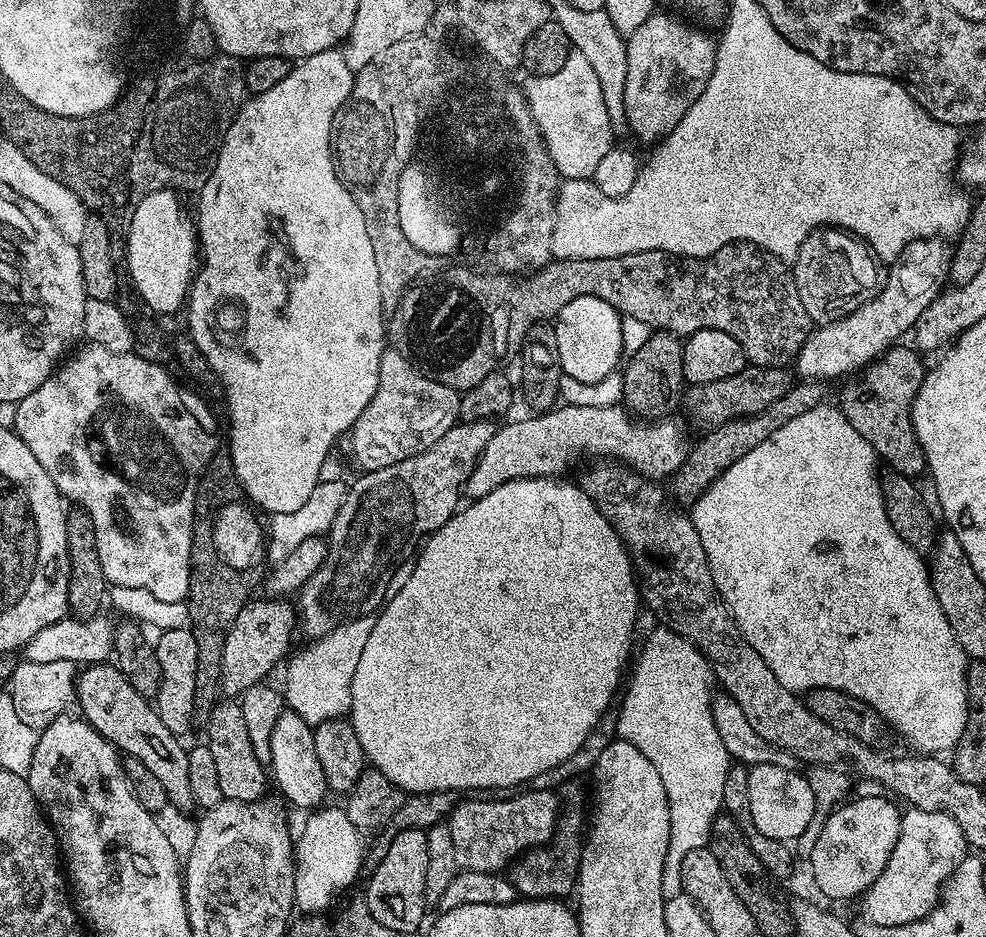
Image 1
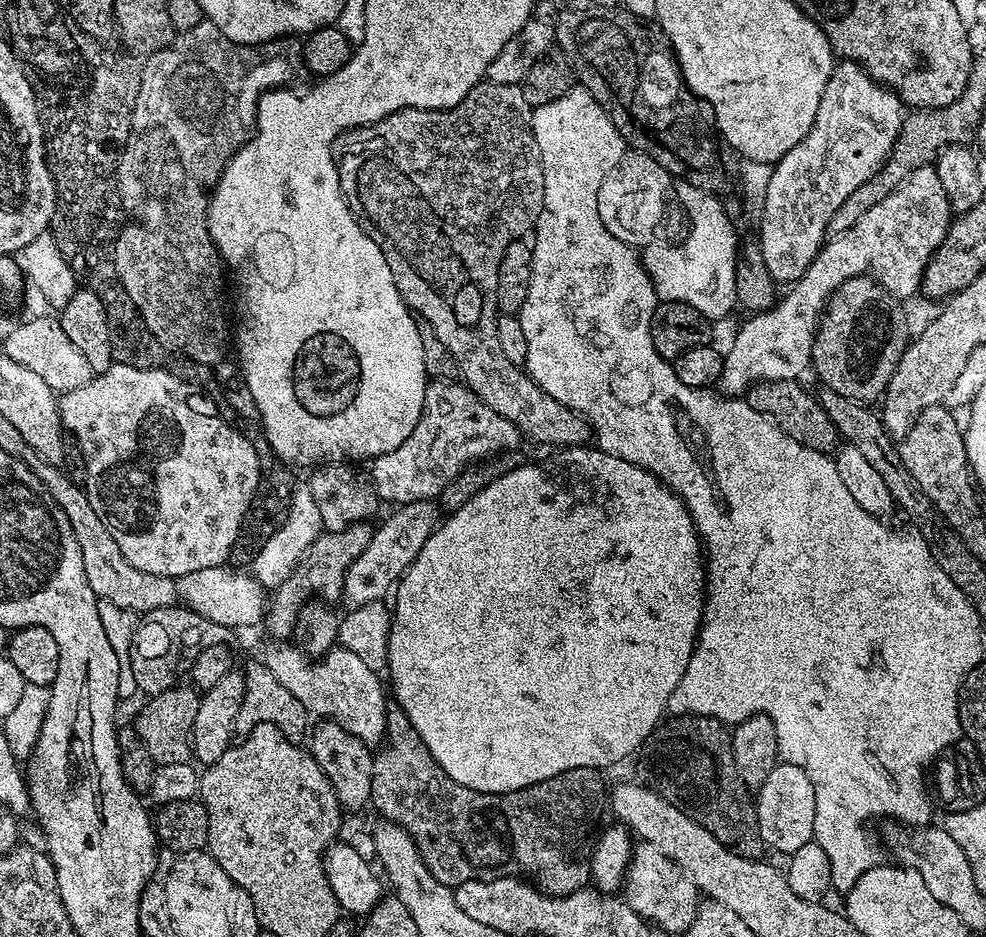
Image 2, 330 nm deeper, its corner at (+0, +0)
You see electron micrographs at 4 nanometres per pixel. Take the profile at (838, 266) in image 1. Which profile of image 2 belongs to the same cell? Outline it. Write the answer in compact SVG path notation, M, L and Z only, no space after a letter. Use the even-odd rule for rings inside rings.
M855 276L842 286L838 286L828 300L824 315L820 318L820 325L816 327L816 337L812 347L811 367L816 368L823 387L836 391L842 399L855 402L879 401L894 374L898 362L908 347L910 337L906 328L902 303L892 296L880 283L870 276Z

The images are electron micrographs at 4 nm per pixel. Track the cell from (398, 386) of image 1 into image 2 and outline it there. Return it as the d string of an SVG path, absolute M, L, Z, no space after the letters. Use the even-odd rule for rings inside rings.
M436 378L429 383L425 390L424 409L418 418L418 426L414 426L410 438L406 438L406 442L402 442L402 446L398 446L398 450L390 450L371 461L372 485L376 487L377 497L381 501L389 500L392 506L419 500L432 500L439 497L444 487L465 468L477 462L483 462L501 452L519 449L520 443L522 443L522 437L514 426L514 422L510 422L506 418L502 418L502 414L490 410L490 406L486 406L486 402L479 400L472 393L471 388L460 382Z

